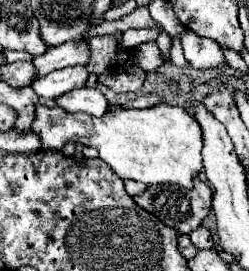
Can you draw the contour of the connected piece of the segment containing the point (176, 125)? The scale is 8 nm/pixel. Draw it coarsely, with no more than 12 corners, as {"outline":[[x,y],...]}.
{"outline":[[39,104],[43,150],[91,146],[119,178],[193,188],[201,128],[181,106]]}

